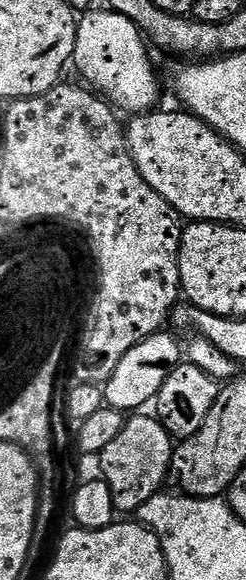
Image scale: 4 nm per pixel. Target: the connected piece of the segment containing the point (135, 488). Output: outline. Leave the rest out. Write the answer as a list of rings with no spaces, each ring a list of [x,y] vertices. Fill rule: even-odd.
[[[143,415],[132,416],[135,418],[132,421],[130,418],[124,424],[121,435],[117,435],[117,439],[113,439],[113,443],[109,443],[109,447],[105,447],[101,454],[102,480],[106,481],[113,495],[116,510],[123,515],[134,514],[150,497],[160,492],[164,488],[163,480],[166,482],[171,472],[171,434],[165,431],[165,427],[154,416],[139,416]]]

